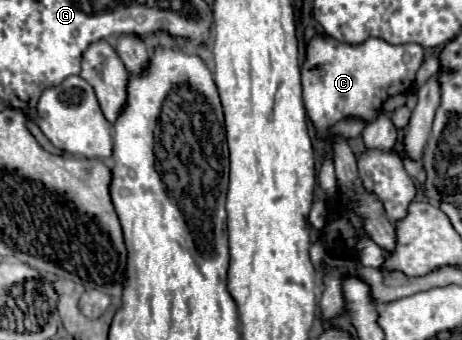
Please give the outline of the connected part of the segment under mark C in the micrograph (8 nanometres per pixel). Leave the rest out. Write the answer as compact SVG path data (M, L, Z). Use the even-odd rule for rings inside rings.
M328 36L312 38L306 50L306 60L300 68L308 118L318 130L330 128L342 120L342 116L366 116L366 122L374 120L374 114L382 112L386 98L404 94L412 88L422 58L424 48L420 44L394 46L382 38L370 38L352 46Z

